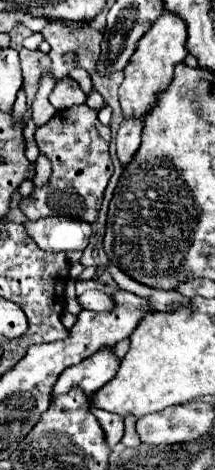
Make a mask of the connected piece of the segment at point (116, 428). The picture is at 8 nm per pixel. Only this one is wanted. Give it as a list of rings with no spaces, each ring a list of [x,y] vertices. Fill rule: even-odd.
[[[91,406],[91,412],[97,416],[97,420],[101,422],[105,434],[107,434],[107,442],[109,446],[115,446],[121,438],[123,438],[123,418],[119,418],[119,414],[111,414],[107,410],[101,410],[97,406]]]

